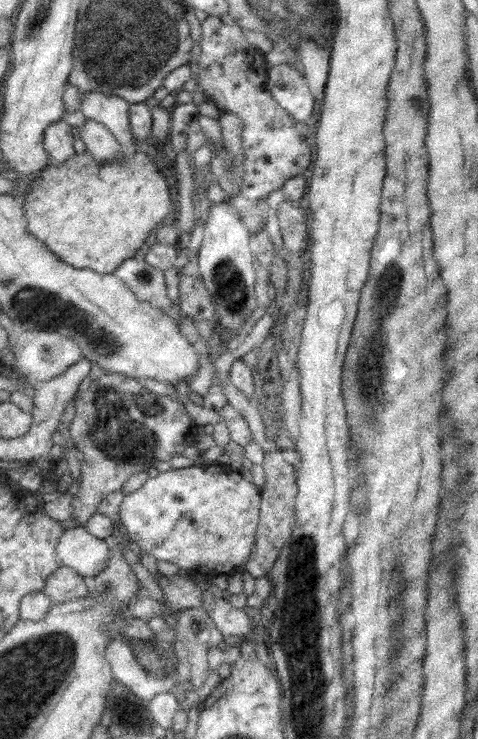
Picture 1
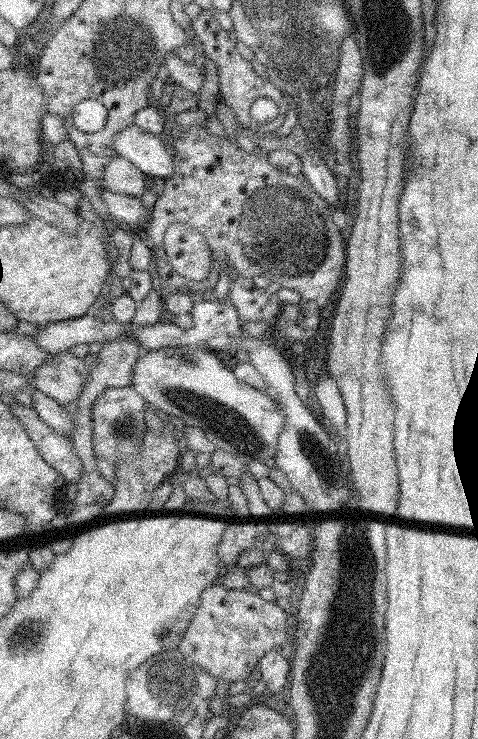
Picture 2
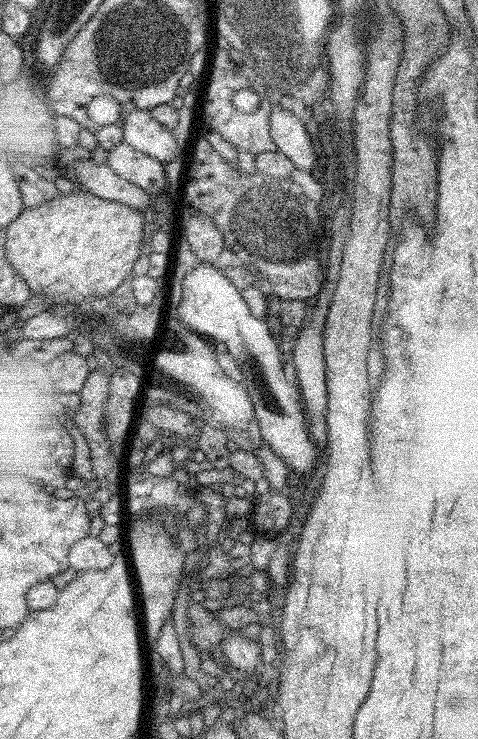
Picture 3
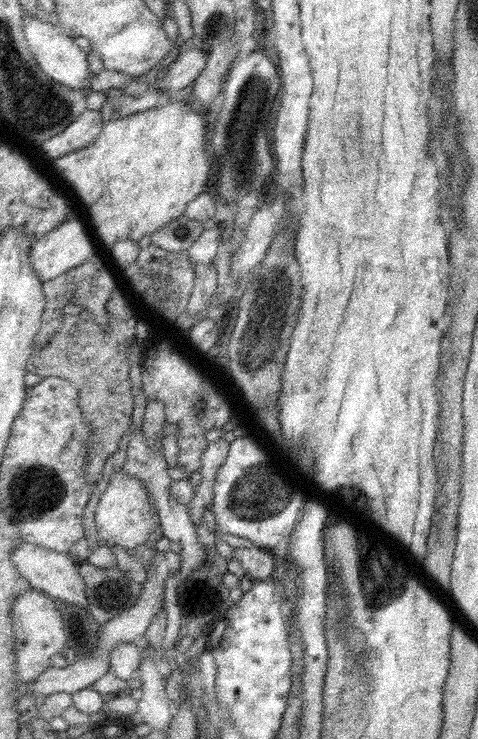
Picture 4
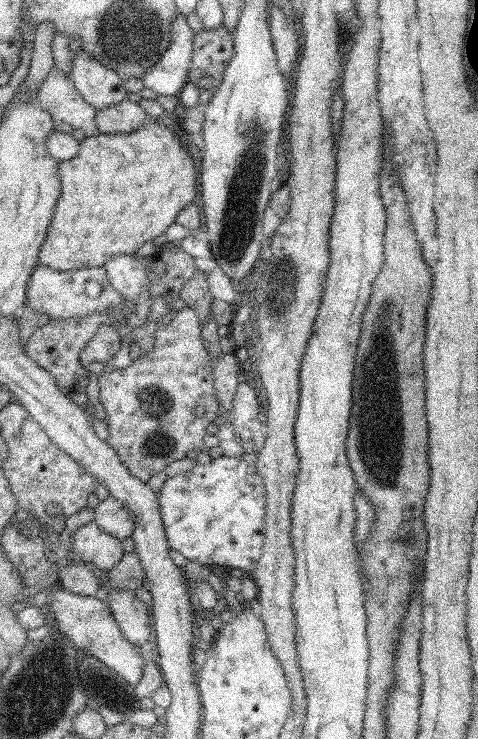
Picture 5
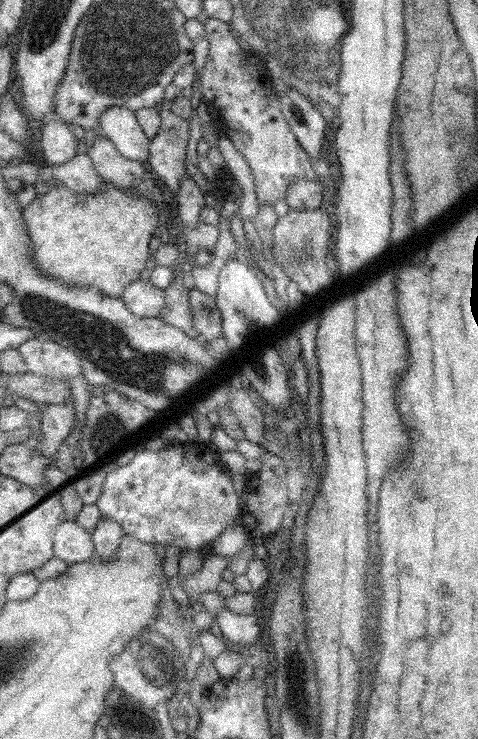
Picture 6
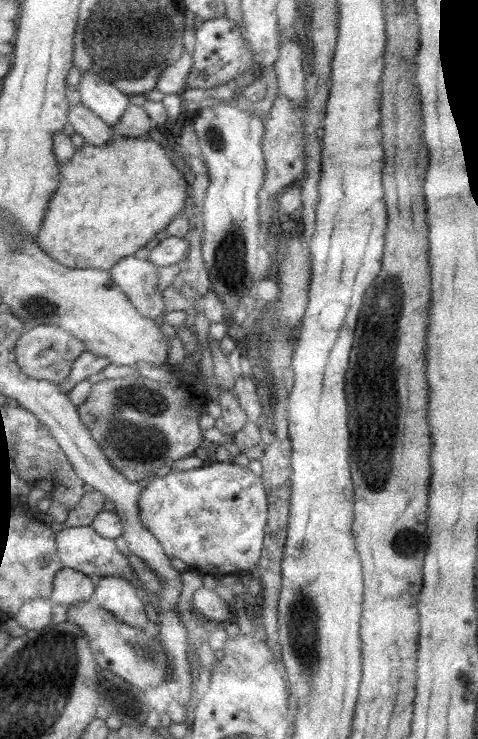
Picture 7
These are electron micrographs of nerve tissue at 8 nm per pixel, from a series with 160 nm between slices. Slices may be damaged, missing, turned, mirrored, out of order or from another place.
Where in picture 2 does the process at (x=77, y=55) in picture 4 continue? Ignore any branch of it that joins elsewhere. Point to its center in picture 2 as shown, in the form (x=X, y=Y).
(x=147, y=153)

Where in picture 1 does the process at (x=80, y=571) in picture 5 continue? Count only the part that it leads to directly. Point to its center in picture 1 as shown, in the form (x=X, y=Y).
(x=64, y=585)

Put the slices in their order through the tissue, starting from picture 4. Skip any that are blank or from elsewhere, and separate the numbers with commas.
4, 5, 7, 1, 6, 3, 2

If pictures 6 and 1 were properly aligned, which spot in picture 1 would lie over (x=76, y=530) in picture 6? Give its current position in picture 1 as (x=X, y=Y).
(x=84, y=541)

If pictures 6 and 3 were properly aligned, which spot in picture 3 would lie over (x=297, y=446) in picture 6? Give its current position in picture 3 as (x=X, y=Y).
(x=298, y=461)

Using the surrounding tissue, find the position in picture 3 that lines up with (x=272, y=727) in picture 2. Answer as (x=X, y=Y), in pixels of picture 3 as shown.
(x=256, y=735)

